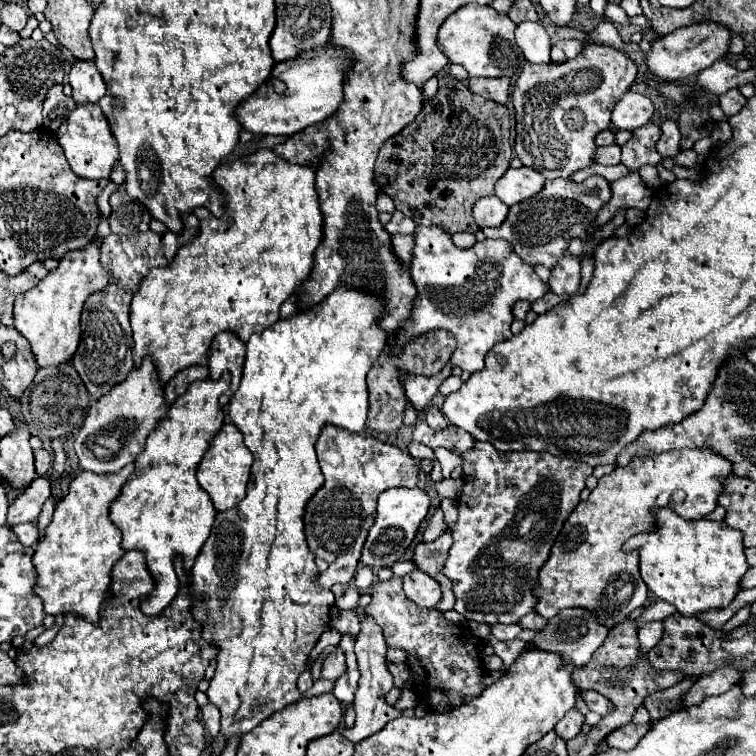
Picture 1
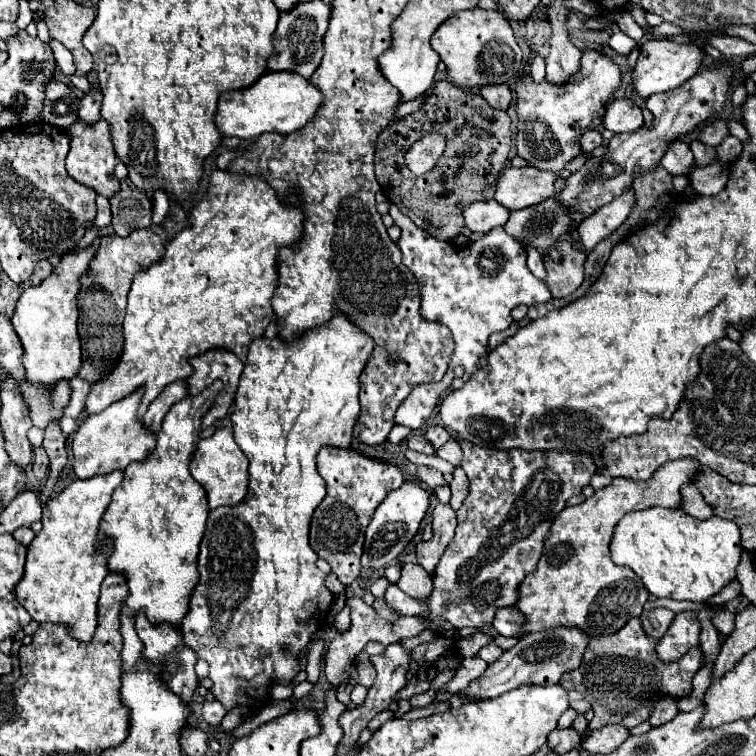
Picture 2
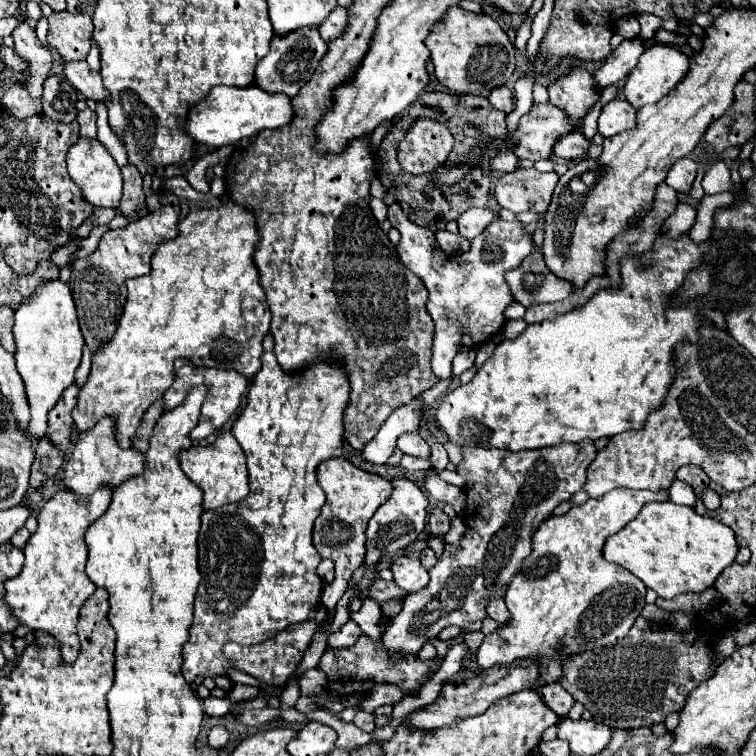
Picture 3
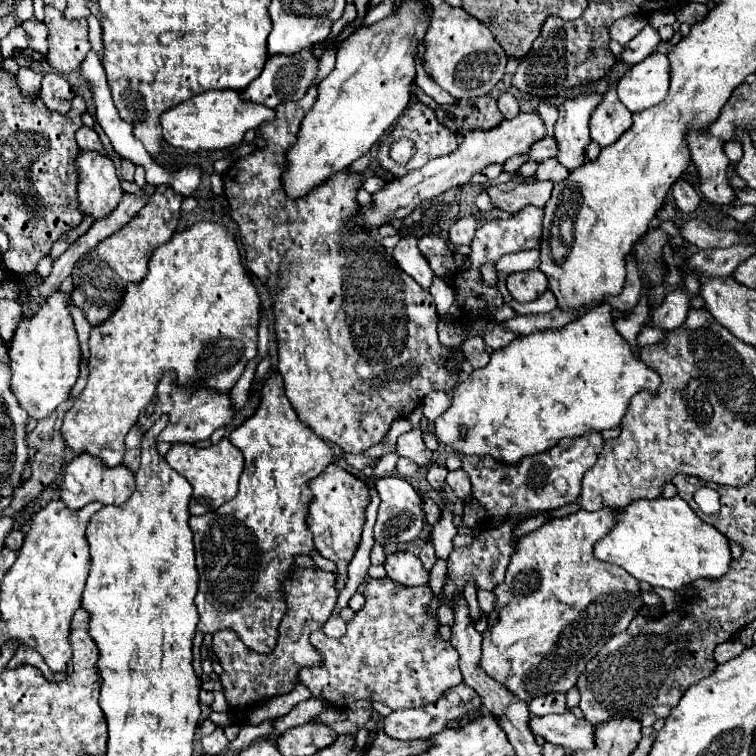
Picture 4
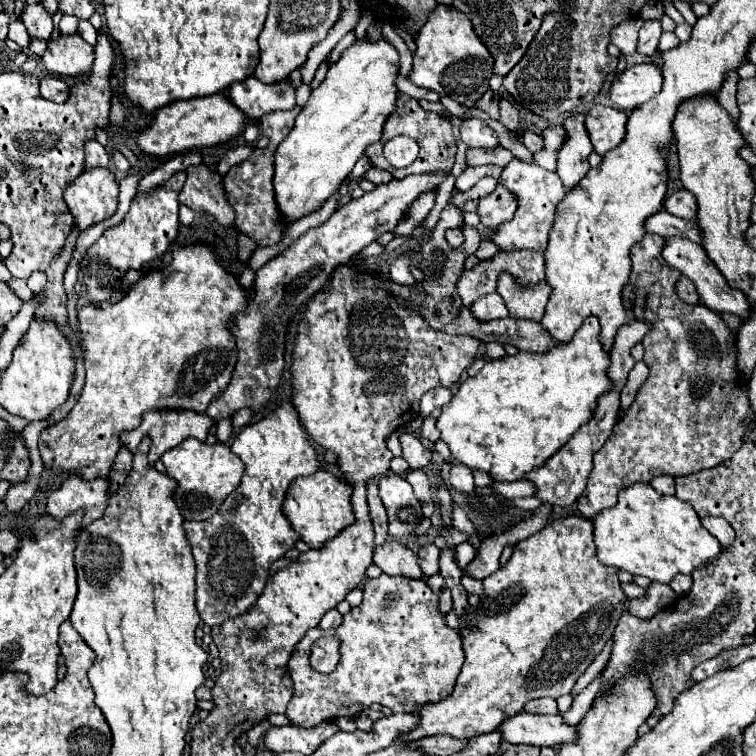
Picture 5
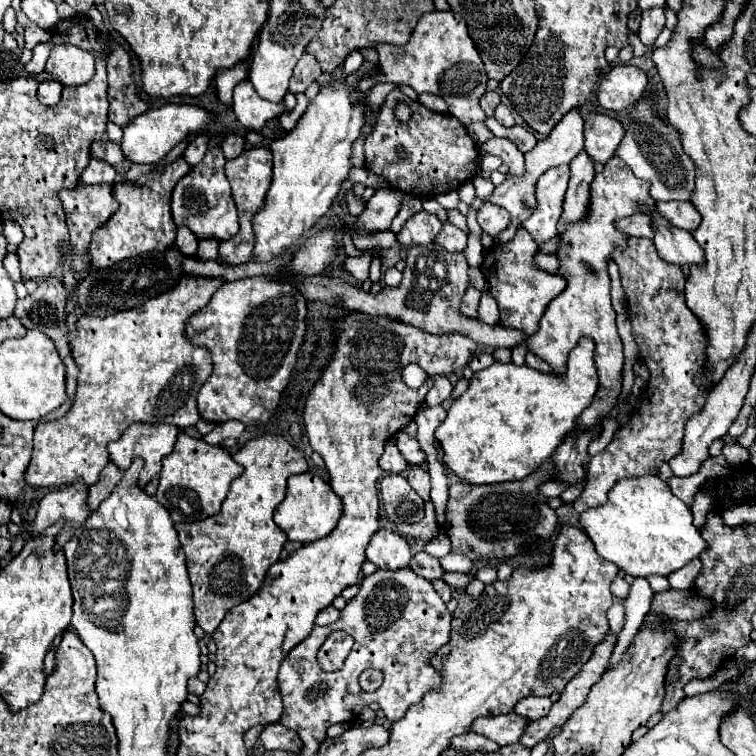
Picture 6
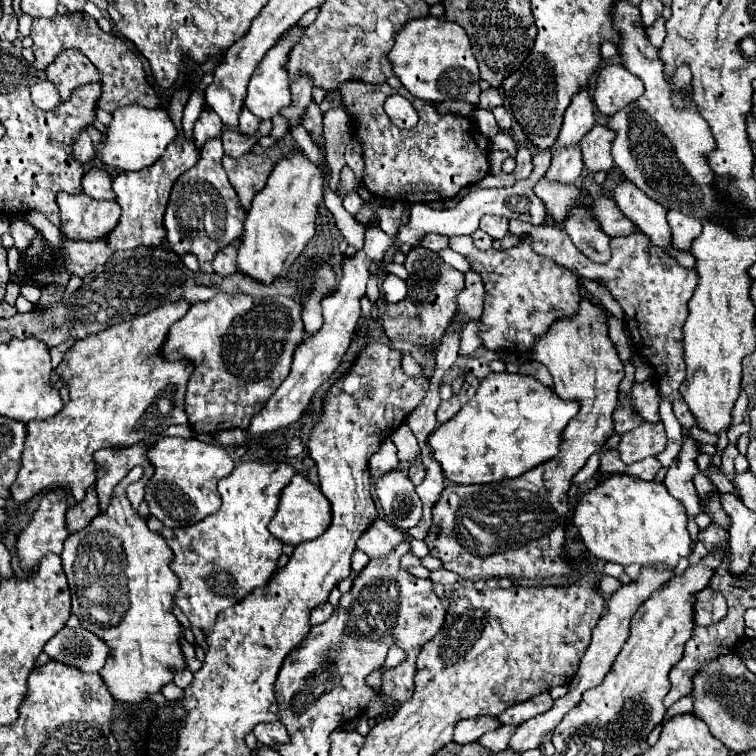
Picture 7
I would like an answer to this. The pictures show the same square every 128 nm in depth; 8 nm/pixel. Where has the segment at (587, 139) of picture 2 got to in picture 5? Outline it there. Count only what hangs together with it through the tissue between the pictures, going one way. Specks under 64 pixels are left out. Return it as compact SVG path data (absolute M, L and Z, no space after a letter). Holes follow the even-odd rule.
M524 130L522 132L522 136L520 136L520 140L522 140L522 144L530 150L530 152L536 152L536 150L540 150L542 148L542 136L540 134L534 134L534 132L530 132L530 130Z

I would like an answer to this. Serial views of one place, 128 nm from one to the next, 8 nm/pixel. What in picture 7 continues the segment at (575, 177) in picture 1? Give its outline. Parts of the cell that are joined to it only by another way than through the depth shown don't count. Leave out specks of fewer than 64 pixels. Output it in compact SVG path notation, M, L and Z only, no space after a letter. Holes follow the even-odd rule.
M482 216L480 218L480 230L484 230L490 238L500 240L508 234L508 220L500 216Z

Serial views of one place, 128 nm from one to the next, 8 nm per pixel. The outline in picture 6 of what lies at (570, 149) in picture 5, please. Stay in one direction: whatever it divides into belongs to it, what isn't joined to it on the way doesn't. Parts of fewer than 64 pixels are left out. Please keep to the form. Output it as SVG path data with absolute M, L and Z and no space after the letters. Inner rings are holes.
M580 152L572 162L572 176L564 198L564 212L560 216L562 224L572 224L584 218L590 204L590 184L594 178L594 164L586 152Z

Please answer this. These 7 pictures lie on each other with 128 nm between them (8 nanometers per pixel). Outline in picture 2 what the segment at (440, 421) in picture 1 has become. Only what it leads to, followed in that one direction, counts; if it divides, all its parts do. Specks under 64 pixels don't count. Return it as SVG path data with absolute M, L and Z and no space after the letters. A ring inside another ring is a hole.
M430 426L430 428L426 428L424 436L434 446L434 450L438 450L440 446L444 446L450 440L450 434L442 426Z

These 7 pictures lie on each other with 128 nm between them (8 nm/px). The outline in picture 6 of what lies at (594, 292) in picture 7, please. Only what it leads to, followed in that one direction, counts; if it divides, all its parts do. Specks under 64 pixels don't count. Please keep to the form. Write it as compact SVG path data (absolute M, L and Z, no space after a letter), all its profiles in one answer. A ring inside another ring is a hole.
M536 254L536 264L540 266L540 268L544 268L546 272L556 272L558 270L558 258L554 258L554 256L546 256L546 254Z

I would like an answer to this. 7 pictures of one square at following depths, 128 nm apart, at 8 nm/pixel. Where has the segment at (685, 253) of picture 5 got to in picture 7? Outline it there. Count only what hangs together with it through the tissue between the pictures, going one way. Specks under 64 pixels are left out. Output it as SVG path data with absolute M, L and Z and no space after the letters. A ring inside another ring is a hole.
M622 180L612 190L612 200L622 210L622 214L632 224L636 224L638 230L648 234L652 244L656 244L658 248L672 246L670 226L666 222L666 208L662 204L648 198L630 180Z

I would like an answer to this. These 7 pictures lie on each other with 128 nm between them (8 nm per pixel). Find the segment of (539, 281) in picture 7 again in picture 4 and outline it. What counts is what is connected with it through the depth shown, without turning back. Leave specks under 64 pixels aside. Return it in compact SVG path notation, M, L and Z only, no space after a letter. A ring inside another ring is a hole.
M498 276L498 290L504 298L504 302L508 306L512 306L512 310L516 314L544 314L544 312L552 312L556 308L556 298L552 296L552 292L544 292L538 300L530 302L530 304L520 304L516 302L510 294L508 294L508 288L506 288L506 276Z

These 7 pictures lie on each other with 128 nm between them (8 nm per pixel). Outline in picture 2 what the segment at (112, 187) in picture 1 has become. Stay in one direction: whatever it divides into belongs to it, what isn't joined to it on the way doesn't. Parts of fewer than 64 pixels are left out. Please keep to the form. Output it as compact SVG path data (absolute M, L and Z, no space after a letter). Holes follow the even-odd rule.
M98 196L96 204L98 204L98 216L94 218L94 224L92 224L92 226L94 226L94 228L108 226L108 224L110 224L110 220L112 220L112 214L110 214L110 202L108 202L108 198Z

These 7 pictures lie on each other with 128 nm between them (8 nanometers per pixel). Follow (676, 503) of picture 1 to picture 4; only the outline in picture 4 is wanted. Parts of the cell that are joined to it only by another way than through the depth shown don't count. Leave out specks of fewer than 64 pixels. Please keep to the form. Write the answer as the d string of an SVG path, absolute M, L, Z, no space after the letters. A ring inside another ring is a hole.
M602 508L600 512L578 510L564 518L554 518L538 530L522 536L516 552L508 564L506 578L494 588L494 610L488 614L488 628L482 632L482 658L480 668L516 698L528 702L548 692L568 692L588 660L622 630L642 608L642 596L636 578L628 576L622 568L594 558L592 546L614 526L616 512Z

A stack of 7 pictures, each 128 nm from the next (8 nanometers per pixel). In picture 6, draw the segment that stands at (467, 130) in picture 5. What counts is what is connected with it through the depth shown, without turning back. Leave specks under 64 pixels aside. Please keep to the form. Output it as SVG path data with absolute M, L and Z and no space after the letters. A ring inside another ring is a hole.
M476 122L476 124L470 124L470 126L466 126L466 128L468 128L468 134L472 136L472 140L474 140L476 144L484 144L486 140L492 138L492 134L490 134L490 130L486 128L484 122Z

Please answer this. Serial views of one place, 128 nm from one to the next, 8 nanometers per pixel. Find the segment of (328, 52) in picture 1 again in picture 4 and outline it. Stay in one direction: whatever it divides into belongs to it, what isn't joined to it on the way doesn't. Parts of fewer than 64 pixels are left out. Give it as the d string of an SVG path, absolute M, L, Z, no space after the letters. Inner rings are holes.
M210 90L196 94L190 100L178 104L176 108L164 112L164 116L160 116L160 126L164 140L174 148L190 152L224 150L240 144L248 130L258 128L266 120L272 120L272 116L274 110L262 104L244 102L236 90Z

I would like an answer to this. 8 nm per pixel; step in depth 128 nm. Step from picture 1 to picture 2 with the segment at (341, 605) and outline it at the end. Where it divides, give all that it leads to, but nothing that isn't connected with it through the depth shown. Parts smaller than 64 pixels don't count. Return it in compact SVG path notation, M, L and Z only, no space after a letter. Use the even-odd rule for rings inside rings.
M358 596L348 598L348 606L352 608L352 614L350 614L352 624L350 624L350 628L348 628L346 632L336 634L336 636L330 640L330 644L328 644L328 648L326 648L326 654L324 654L324 674L326 674L326 680L328 680L332 686L340 686L340 684L348 682L348 670L350 670L354 658L356 658L356 656L360 654L360 650L366 646L366 642L378 640L378 642L382 642L384 646L388 646L388 644L398 642L400 638L418 636L418 634L420 634L422 630L426 630L426 628L436 630L436 626L434 626L432 622L424 622L420 616L402 616L400 620L396 620L396 624L392 624L390 620L384 620L384 618L376 616L376 610L374 610L372 606L368 606L368 604L366 604L362 598L358 598Z

